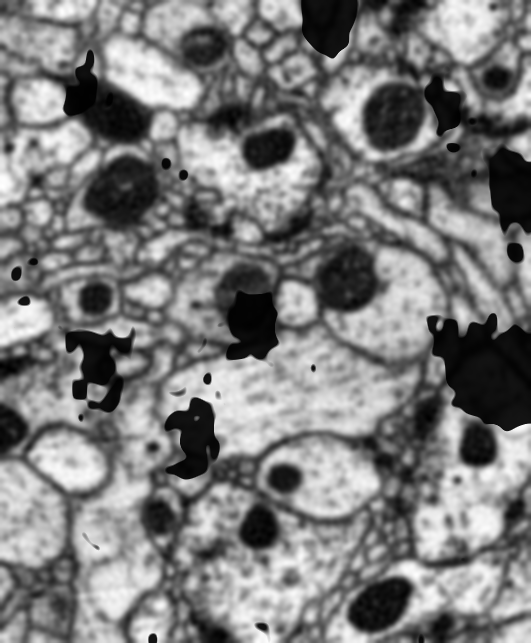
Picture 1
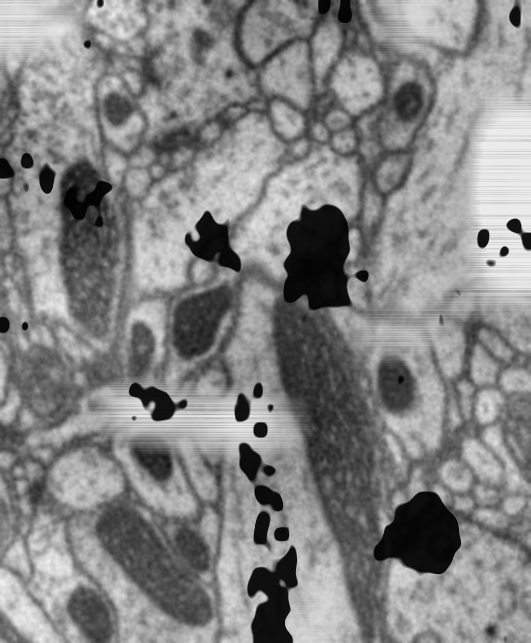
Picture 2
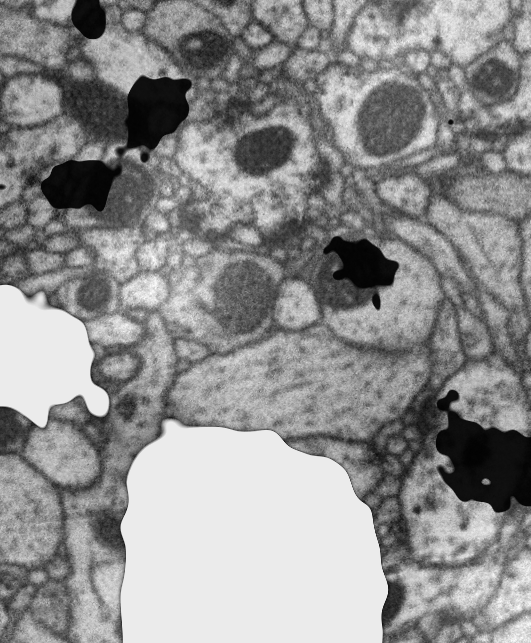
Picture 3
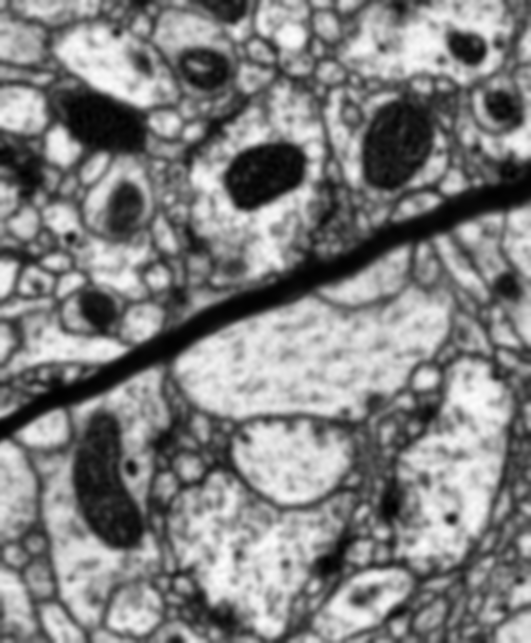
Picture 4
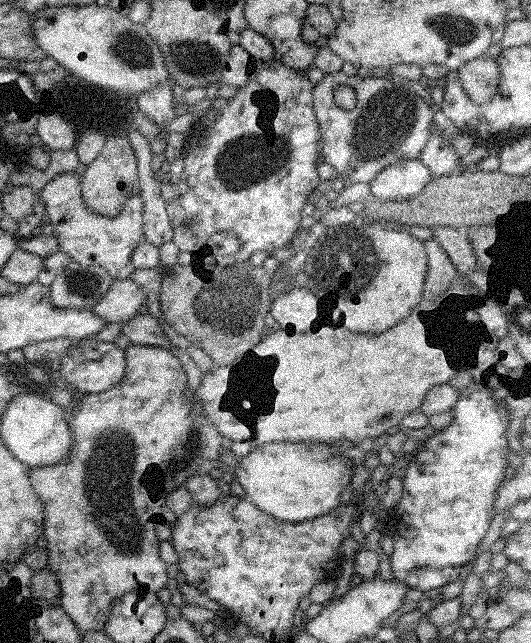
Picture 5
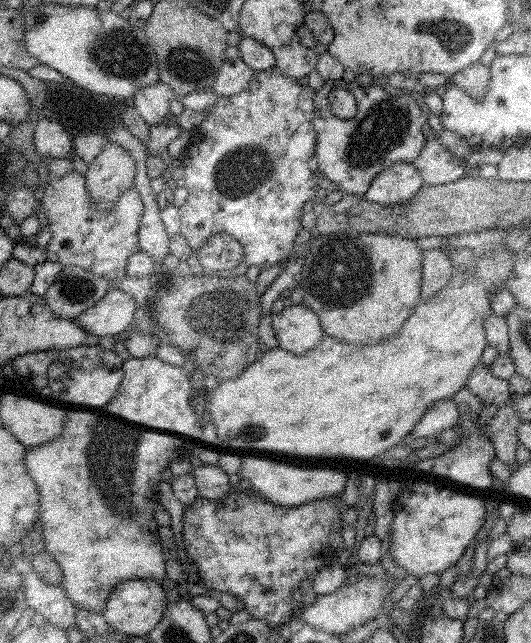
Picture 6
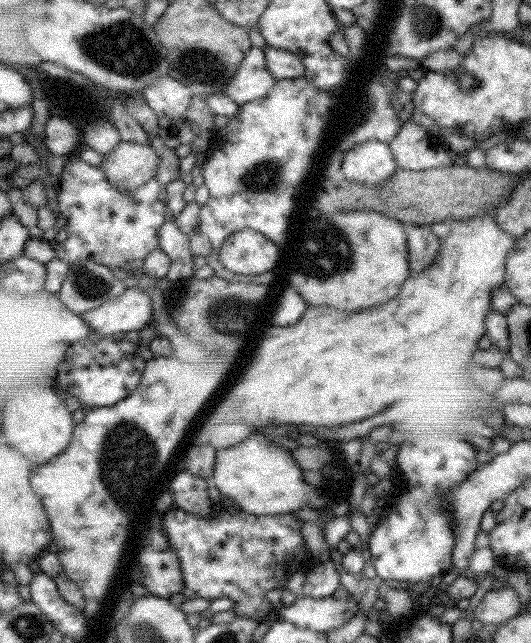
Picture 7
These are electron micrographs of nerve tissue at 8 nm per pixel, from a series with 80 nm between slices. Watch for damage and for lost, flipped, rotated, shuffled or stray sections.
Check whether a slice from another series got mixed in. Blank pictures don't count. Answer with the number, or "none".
2

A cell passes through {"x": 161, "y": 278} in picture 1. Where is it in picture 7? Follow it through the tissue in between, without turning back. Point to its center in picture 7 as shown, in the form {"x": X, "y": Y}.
{"x": 133, "y": 310}

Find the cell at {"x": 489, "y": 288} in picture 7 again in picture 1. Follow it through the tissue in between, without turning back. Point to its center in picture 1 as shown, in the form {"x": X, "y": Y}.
{"x": 301, "y": 382}

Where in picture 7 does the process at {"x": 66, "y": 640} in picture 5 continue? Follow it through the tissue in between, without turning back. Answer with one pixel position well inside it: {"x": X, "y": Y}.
{"x": 44, "y": 595}

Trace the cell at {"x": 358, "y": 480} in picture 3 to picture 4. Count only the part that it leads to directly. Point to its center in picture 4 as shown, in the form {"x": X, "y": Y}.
{"x": 296, "y": 463}

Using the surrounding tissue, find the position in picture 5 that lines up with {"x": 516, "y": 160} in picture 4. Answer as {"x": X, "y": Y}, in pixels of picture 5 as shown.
{"x": 501, "y": 129}

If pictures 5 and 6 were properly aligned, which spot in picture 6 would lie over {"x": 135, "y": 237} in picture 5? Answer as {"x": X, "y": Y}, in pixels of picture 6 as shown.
{"x": 133, "y": 246}

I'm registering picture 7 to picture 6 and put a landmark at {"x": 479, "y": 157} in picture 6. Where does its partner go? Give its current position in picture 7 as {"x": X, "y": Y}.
{"x": 464, "y": 144}

